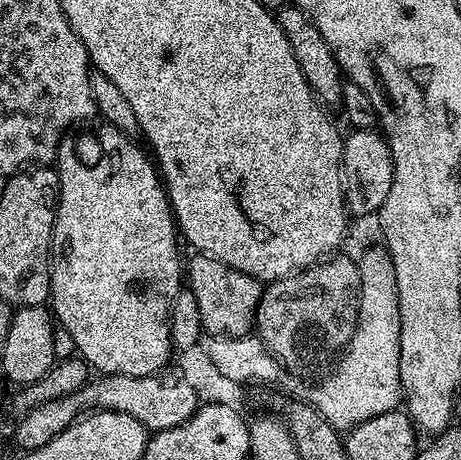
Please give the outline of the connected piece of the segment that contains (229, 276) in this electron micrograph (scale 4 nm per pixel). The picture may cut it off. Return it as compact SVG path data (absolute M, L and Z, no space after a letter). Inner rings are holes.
M196 252L186 262L186 282L198 300L201 327L209 335L222 338L246 338L253 333L262 283L246 272L238 272L210 256Z

